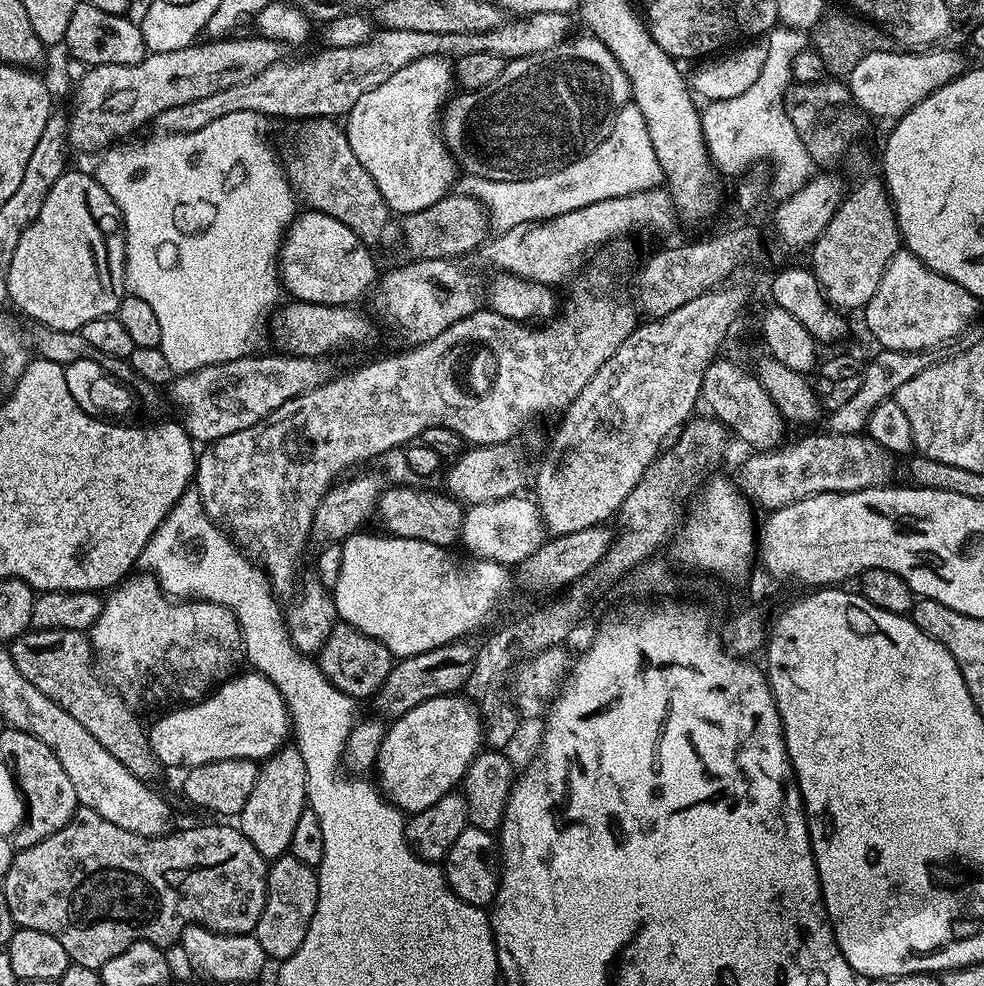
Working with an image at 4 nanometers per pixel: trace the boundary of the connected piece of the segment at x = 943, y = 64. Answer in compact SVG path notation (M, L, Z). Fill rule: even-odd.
M939 48L867 54L846 77L852 101L865 114L873 112L876 116L892 116L891 118L905 116L915 104L922 102L931 92L936 92L952 80L957 80L966 71L962 53Z

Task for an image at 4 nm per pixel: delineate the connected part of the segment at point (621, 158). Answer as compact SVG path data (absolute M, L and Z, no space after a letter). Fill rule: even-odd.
M629 102L614 118L614 126L607 138L585 156L571 160L564 168L525 180L491 180L464 174L457 179L454 188L459 195L475 198L487 212L491 227L501 233L522 222L549 220L606 198L622 198L663 184L664 171L654 154L642 110Z

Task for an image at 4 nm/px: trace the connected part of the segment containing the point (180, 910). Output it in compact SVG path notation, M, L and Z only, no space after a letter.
M80 806L72 816L71 824L62 830L50 834L50 838L42 838L29 848L19 849L13 855L10 870L2 878L2 891L6 894L6 902L10 906L10 914L17 928L29 928L30 930L43 930L46 934L54 934L58 942L66 950L69 961L78 966L86 966L99 970L110 958L122 954L134 942L145 940L151 944L161 946L175 945L182 933L192 924L200 924L212 932L227 932L230 936L246 936L256 931L256 923L264 909L264 895L268 892L268 864L262 854L254 848L254 842L246 838L246 834L240 832L239 827L228 822L216 822L220 824L200 824L197 828L184 828L173 830L166 836L140 836L137 832L122 830L122 826L114 826L114 822L106 822L102 814L94 810Z

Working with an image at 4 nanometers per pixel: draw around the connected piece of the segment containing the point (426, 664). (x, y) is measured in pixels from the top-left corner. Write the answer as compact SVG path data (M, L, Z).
M468 642L438 646L434 650L426 650L426 654L414 654L397 659L386 682L376 692L374 697L376 708L380 712L385 712L385 714L380 713L385 717L395 718L414 710L414 706L430 698L459 693L469 683L467 680L473 679L475 661L476 648L468 645Z

